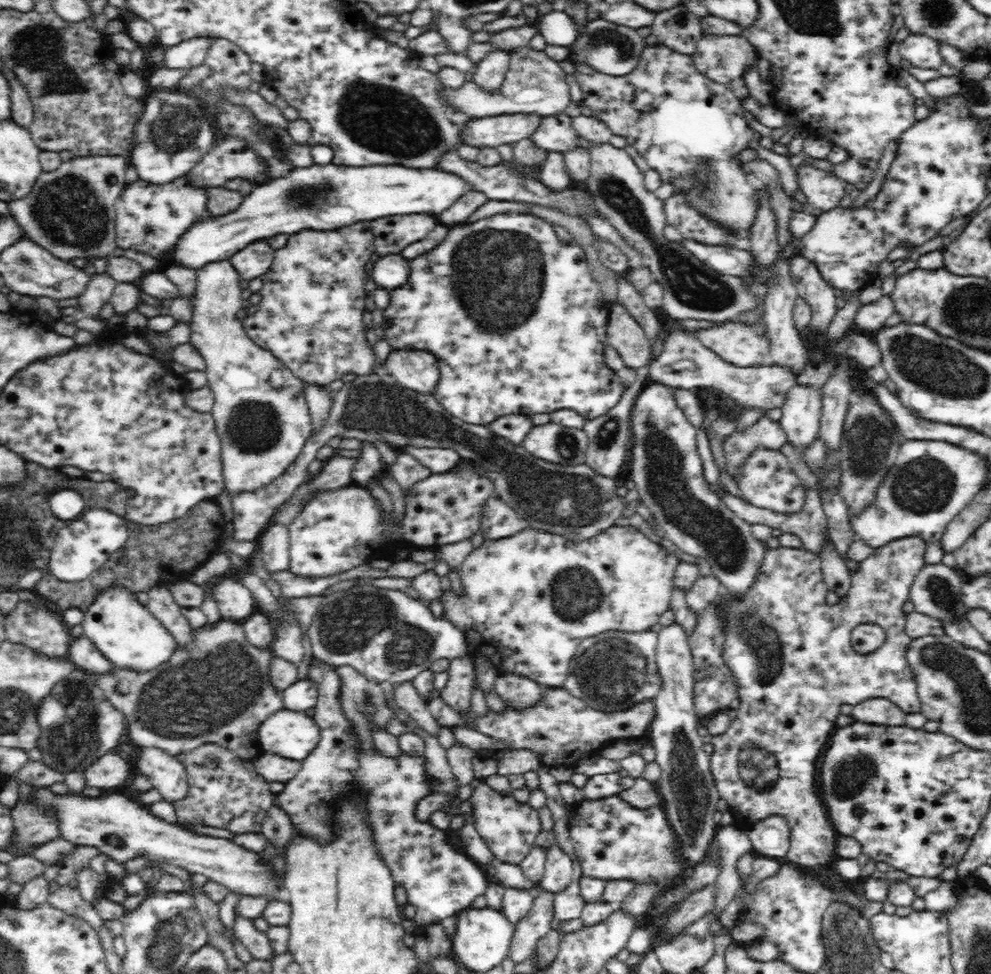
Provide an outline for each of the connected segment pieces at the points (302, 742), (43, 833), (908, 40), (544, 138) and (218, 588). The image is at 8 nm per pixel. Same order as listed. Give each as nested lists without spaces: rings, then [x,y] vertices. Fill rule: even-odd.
[[[274,711],[258,727],[258,738],[266,753],[304,760],[321,739],[320,727],[304,712]]]
[[[24,783],[19,786],[19,801],[11,812],[13,840],[11,846],[6,848],[13,858],[31,856],[36,847],[54,842],[59,837],[58,823],[50,811],[38,809],[24,801],[35,788]]]
[[[909,34],[898,44],[901,58],[923,69],[937,69],[942,62],[939,42],[924,34]]]
[[[564,113],[560,116],[543,118],[539,122],[539,128],[532,132],[529,140],[544,152],[564,154],[577,148],[578,136],[572,125],[572,117]]]
[[[232,575],[222,577],[210,592],[221,616],[230,622],[244,624],[252,614],[260,611],[250,590]]]

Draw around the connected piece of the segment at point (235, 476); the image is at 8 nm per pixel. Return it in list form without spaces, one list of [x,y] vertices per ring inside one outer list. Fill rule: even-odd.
[[[229,259],[220,262],[209,262],[199,268],[195,295],[191,298],[193,316],[188,342],[205,361],[204,372],[207,376],[208,388],[214,393],[212,418],[216,424],[218,437],[221,438],[221,463],[225,488],[230,493],[254,492],[262,486],[270,484],[275,478],[286,472],[287,466],[296,460],[304,443],[311,435],[310,413],[304,398],[307,383],[298,378],[290,369],[270,352],[256,345],[244,330],[243,321],[236,318],[241,309],[242,288],[238,271]],[[274,370],[280,370],[284,384],[275,388],[270,383]]]

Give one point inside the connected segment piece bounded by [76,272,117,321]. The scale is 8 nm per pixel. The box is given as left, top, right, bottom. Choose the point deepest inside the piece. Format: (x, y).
(100, 288)

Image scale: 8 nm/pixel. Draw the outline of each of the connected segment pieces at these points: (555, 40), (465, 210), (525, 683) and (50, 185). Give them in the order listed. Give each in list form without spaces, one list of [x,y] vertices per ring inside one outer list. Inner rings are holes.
[[[562,8],[537,16],[528,22],[528,26],[535,27],[536,34],[540,34],[550,46],[569,47],[576,40],[577,26],[574,18],[562,11]]]
[[[469,190],[466,191],[464,196],[461,196],[448,210],[444,210],[438,215],[438,224],[442,224],[446,227],[454,227],[468,223],[470,216],[474,215],[474,212],[480,208],[489,198],[480,191]]]
[[[520,674],[502,676],[494,682],[495,691],[514,709],[522,710],[542,701],[545,687]]]
[[[86,155],[86,158],[74,158],[72,162],[64,162],[56,171],[42,171],[26,198],[8,203],[13,218],[20,222],[24,230],[24,238],[36,242],[54,256],[69,262],[75,258],[84,260],[90,256],[107,257],[117,247],[115,200],[123,191],[129,164],[128,156]]]

